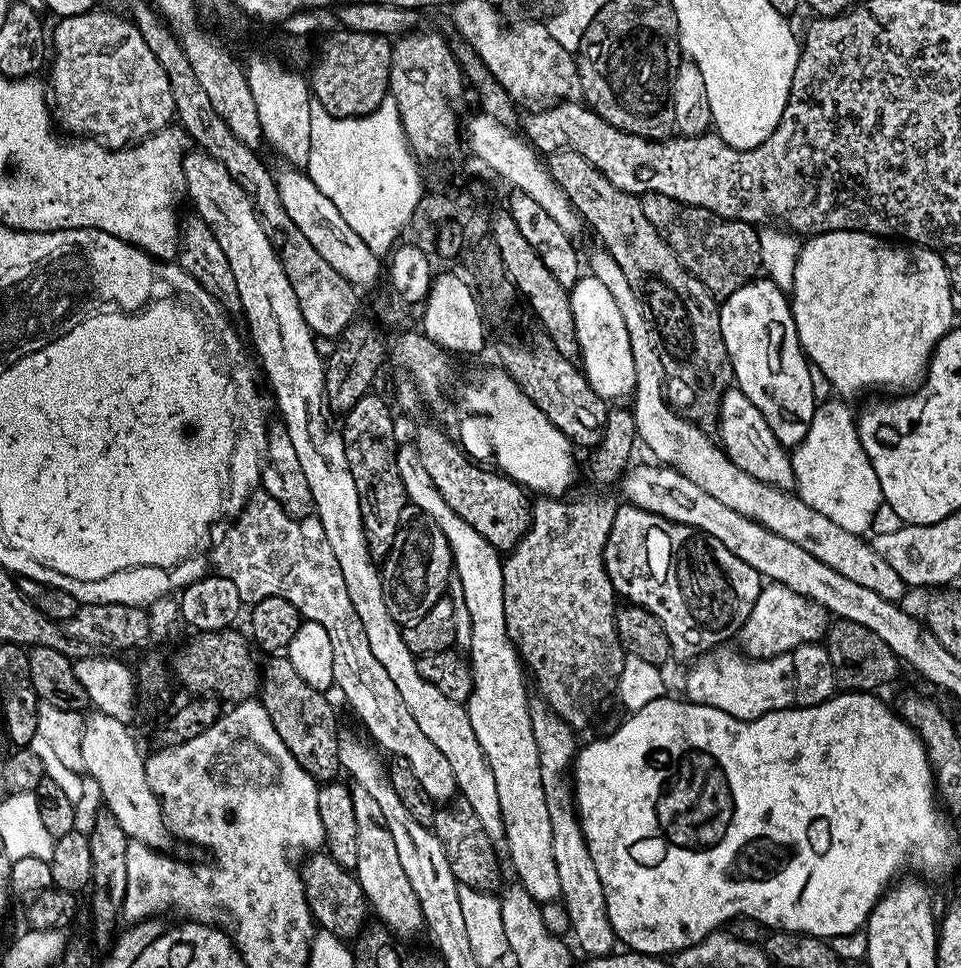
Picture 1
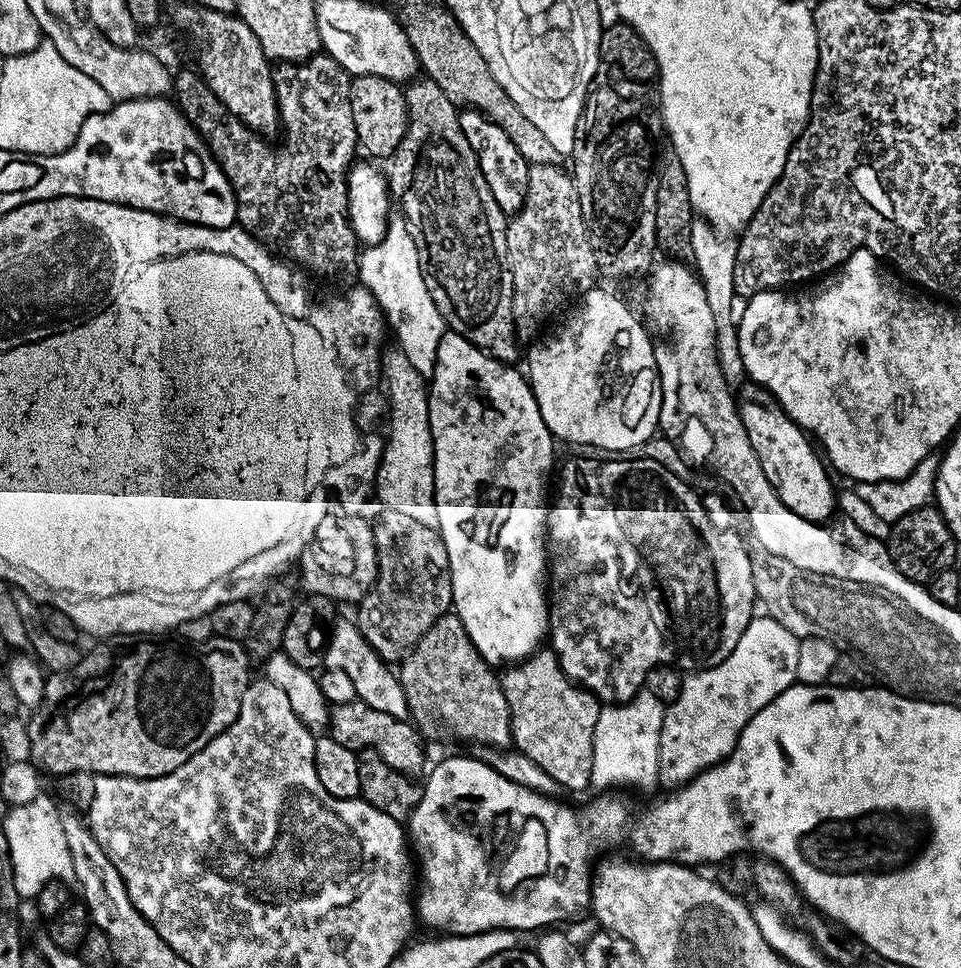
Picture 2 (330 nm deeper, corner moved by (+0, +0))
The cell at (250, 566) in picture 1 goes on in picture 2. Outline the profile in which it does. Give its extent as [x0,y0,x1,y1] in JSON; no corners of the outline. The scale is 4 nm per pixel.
[324,619,410,720]

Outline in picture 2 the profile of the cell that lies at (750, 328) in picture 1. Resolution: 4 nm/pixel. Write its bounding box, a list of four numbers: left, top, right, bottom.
[738,383,837,521]

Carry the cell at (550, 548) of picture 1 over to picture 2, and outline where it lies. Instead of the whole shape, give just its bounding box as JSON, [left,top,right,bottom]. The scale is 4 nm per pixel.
[500,650,601,789]

